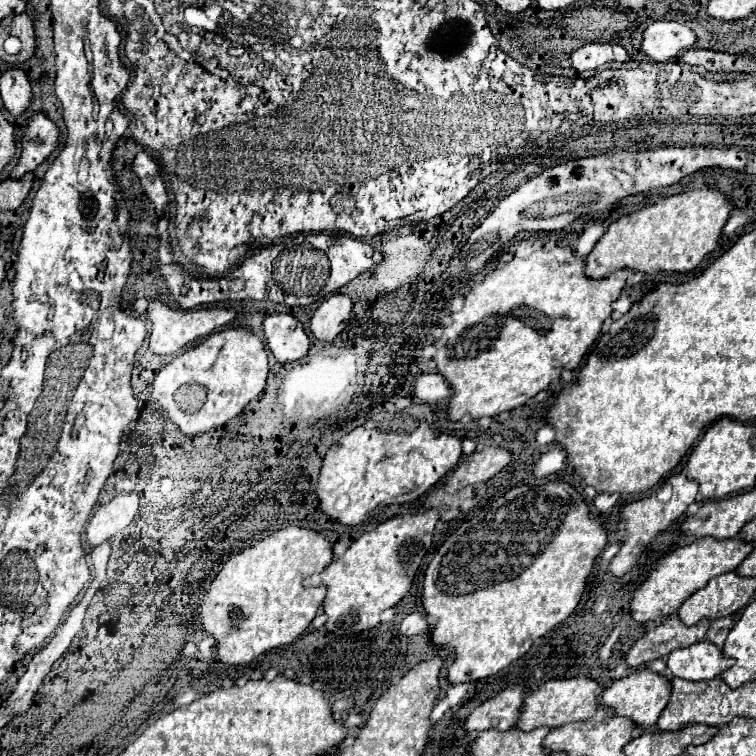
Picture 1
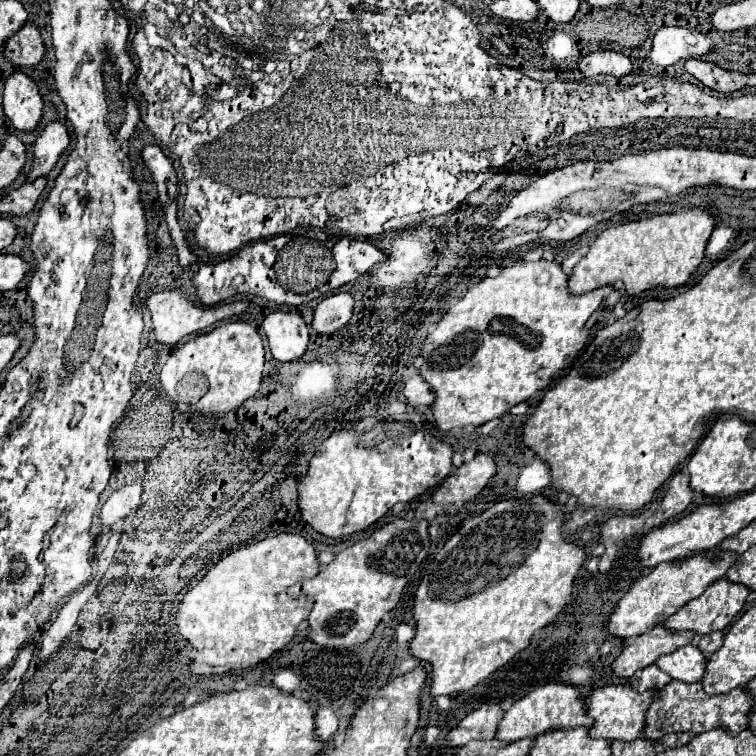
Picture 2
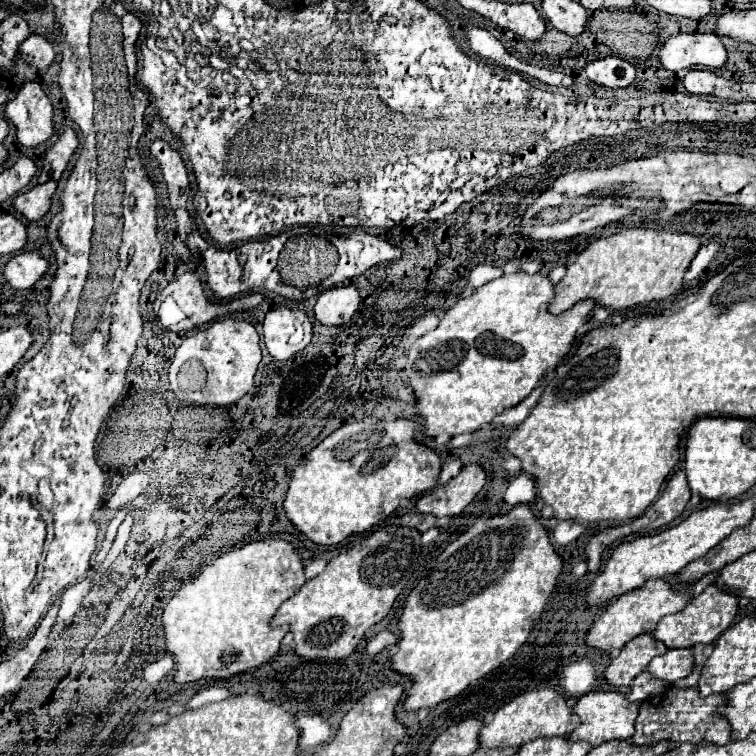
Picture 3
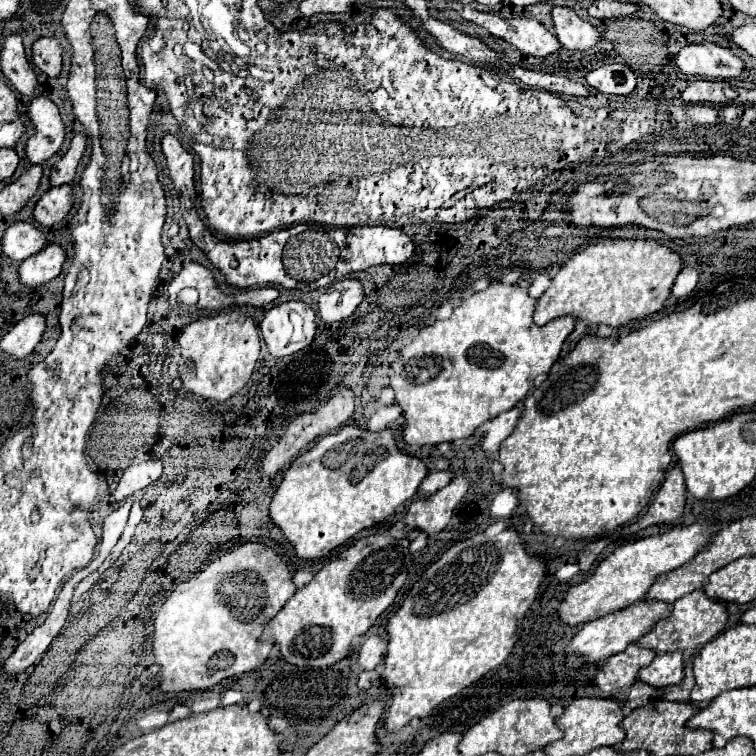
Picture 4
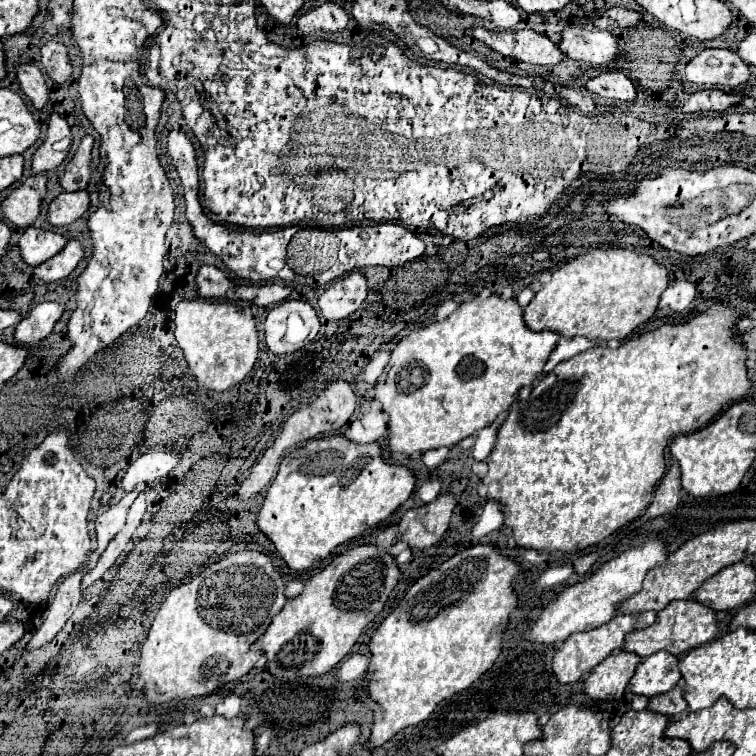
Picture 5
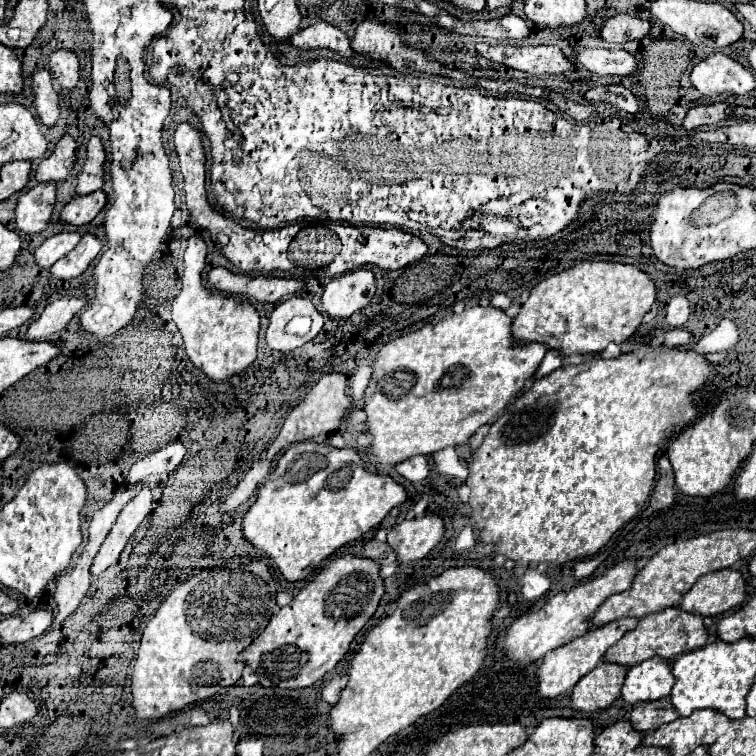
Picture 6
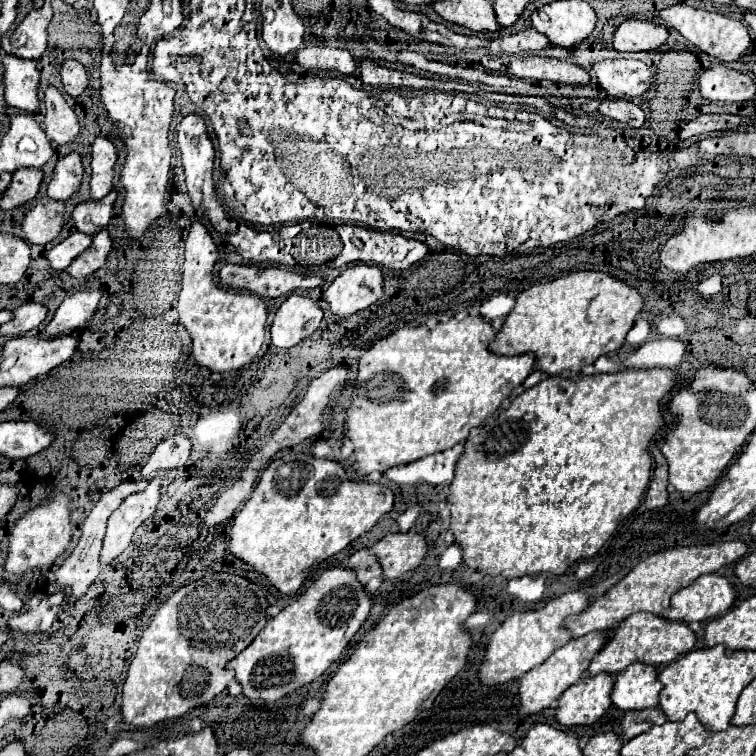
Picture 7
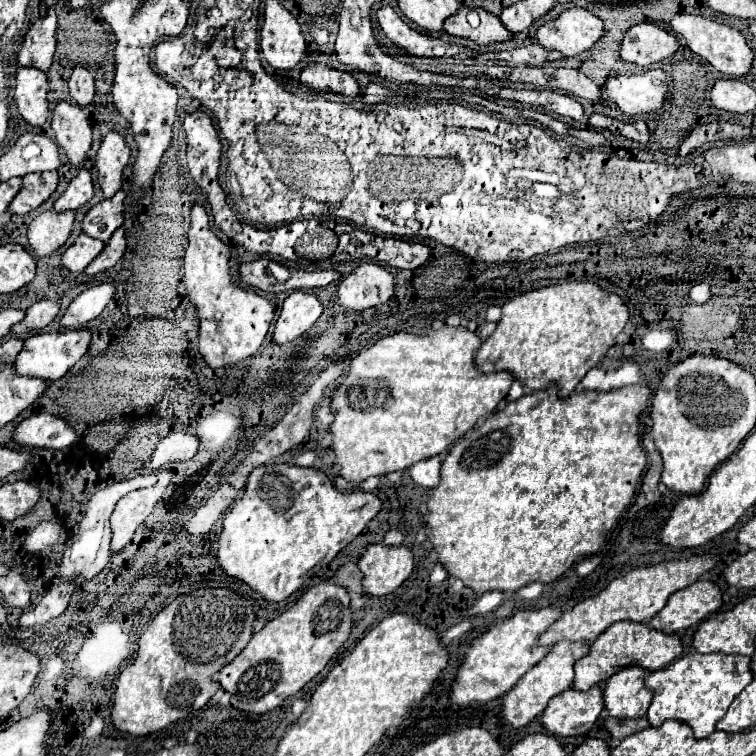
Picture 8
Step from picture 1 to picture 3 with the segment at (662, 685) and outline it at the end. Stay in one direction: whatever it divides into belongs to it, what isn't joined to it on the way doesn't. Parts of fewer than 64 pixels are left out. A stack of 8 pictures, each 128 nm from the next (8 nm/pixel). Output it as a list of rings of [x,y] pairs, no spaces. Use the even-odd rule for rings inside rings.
[[[604,690],[588,692],[572,708],[580,716],[582,724],[568,738],[570,740],[582,740],[582,742],[588,742],[592,746],[600,746],[602,742],[616,740],[616,738],[618,740],[632,738],[634,736],[634,720],[638,716],[638,708],[640,708],[640,702],[630,702],[622,692],[604,692]]]

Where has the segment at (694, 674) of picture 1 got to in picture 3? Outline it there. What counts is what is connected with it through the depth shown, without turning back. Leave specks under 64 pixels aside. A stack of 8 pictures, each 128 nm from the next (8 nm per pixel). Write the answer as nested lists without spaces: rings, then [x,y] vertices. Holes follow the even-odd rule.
[[[690,648],[668,650],[666,654],[656,656],[648,664],[648,672],[670,684],[680,678],[686,678],[688,674],[692,674],[692,670],[694,670],[694,656]]]

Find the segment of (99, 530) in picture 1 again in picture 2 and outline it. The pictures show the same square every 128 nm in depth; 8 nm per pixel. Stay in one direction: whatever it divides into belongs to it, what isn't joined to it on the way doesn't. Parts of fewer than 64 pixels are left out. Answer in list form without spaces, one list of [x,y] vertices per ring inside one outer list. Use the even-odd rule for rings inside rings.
[[[128,486],[122,492],[114,492],[104,506],[100,508],[100,522],[102,526],[114,526],[118,520],[124,520],[138,508],[140,500],[140,486]],[[130,488],[130,490],[128,490]]]

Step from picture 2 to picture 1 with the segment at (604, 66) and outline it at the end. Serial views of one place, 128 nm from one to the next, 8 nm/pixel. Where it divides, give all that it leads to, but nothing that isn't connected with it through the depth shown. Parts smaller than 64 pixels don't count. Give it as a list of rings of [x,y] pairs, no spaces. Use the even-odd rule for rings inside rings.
[[[590,42],[590,44],[584,44],[582,48],[574,50],[570,60],[572,60],[572,68],[576,68],[578,72],[584,72],[584,70],[596,70],[612,60],[628,62],[630,58],[628,58],[628,52],[620,44]]]

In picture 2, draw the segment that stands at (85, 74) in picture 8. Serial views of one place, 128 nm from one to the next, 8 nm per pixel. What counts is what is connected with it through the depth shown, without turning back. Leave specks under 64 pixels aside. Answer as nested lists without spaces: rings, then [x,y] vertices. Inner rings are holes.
[[[28,20],[2,46],[2,56],[14,66],[34,66],[44,56],[44,42],[38,28]]]

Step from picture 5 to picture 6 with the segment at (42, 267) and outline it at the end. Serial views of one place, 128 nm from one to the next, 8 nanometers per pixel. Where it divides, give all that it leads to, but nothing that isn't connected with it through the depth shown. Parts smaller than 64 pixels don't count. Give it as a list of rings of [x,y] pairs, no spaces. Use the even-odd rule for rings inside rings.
[[[84,234],[76,244],[76,248],[68,252],[64,258],[60,258],[56,264],[52,264],[48,272],[54,278],[62,278],[62,280],[80,276],[88,268],[88,264],[100,254],[100,250],[102,244],[92,234]]]

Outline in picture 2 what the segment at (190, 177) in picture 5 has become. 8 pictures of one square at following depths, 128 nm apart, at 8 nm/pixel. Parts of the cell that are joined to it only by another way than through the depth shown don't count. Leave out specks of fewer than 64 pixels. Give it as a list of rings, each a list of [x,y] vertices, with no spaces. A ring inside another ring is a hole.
[[[146,146],[142,150],[142,160],[158,186],[160,204],[164,204],[164,194],[178,194],[178,178],[172,168],[172,160],[158,146]]]

